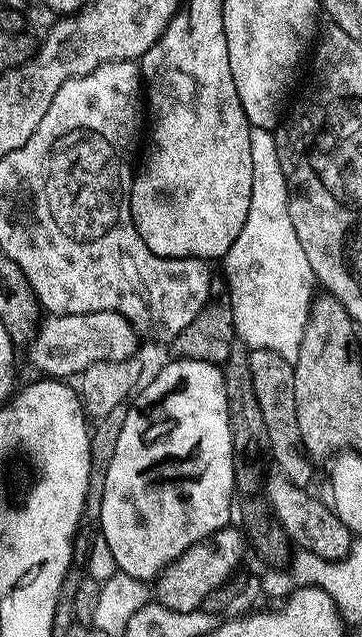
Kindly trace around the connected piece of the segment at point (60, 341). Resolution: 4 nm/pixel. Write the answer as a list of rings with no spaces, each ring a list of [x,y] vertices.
[[[93,311],[92,313],[57,313],[47,315],[39,322],[39,330],[31,340],[29,352],[31,361],[40,369],[40,374],[51,379],[71,379],[81,375],[93,363],[102,361],[120,361],[135,357],[135,348],[141,344],[141,338],[129,321],[119,313],[111,311]]]

